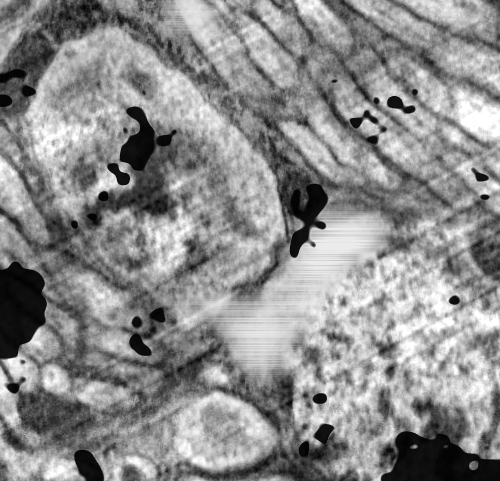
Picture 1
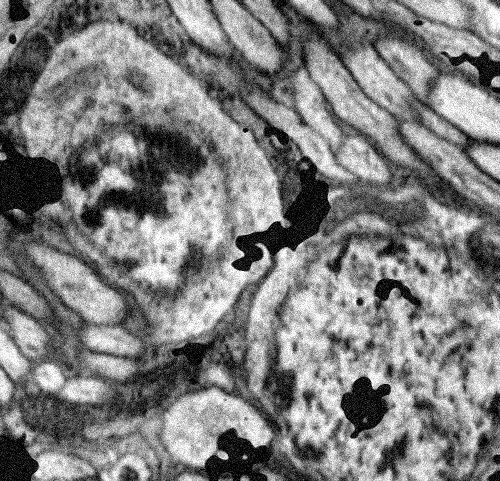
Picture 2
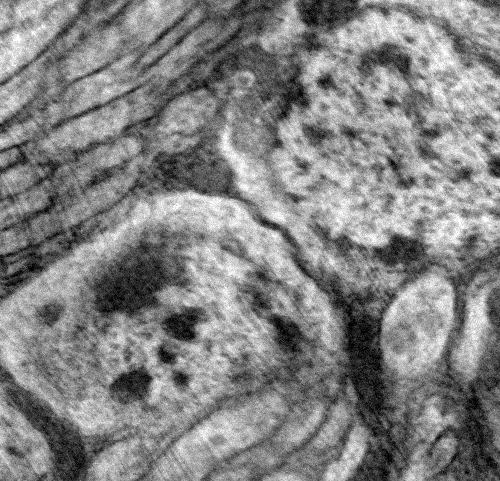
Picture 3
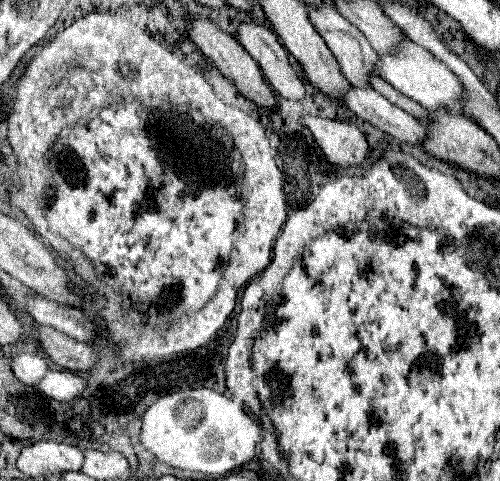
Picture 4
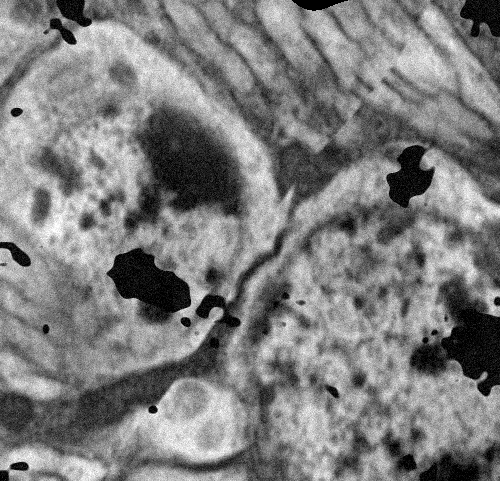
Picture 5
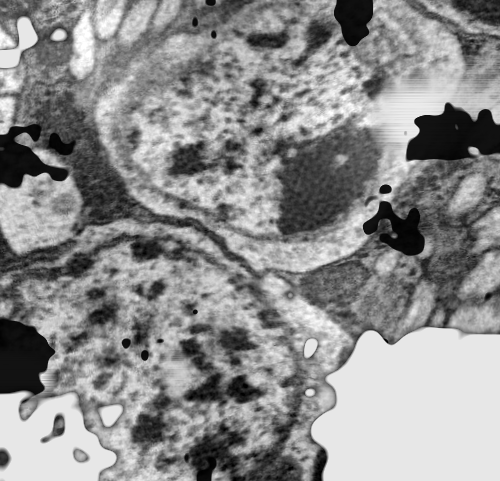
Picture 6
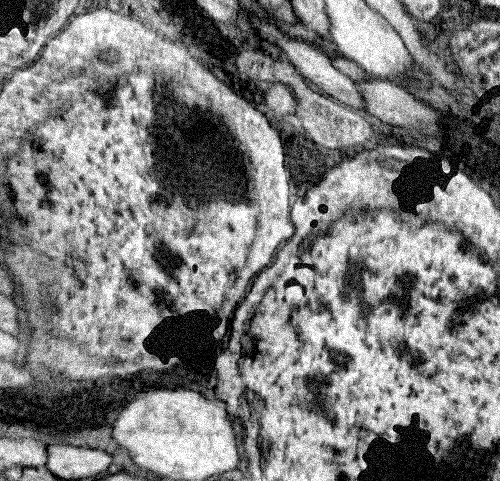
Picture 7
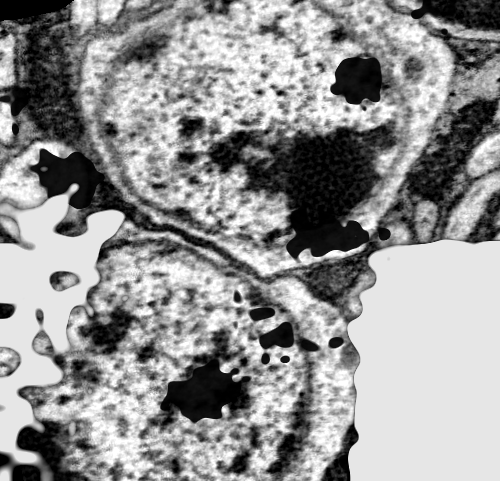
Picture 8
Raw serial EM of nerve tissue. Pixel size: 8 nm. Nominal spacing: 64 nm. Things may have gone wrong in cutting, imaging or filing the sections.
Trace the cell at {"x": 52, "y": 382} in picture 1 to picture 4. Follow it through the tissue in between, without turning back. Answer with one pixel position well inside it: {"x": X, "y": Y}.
{"x": 30, "y": 369}

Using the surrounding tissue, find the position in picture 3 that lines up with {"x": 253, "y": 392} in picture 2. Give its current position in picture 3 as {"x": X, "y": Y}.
{"x": 396, "y": 276}

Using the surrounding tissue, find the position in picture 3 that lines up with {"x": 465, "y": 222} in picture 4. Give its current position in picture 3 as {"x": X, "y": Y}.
{"x": 293, "y": 18}

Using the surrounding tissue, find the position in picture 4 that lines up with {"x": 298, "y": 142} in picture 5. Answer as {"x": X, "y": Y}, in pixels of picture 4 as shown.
{"x": 301, "y": 128}

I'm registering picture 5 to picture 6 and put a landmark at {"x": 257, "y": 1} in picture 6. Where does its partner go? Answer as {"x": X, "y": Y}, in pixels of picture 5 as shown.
{"x": 1, "y": 209}

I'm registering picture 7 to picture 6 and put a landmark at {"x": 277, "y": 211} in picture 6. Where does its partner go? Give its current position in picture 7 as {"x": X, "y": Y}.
{"x": 226, "y": 210}

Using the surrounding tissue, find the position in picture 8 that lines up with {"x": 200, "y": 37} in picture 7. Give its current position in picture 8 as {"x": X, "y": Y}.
{"x": 439, "y": 161}

